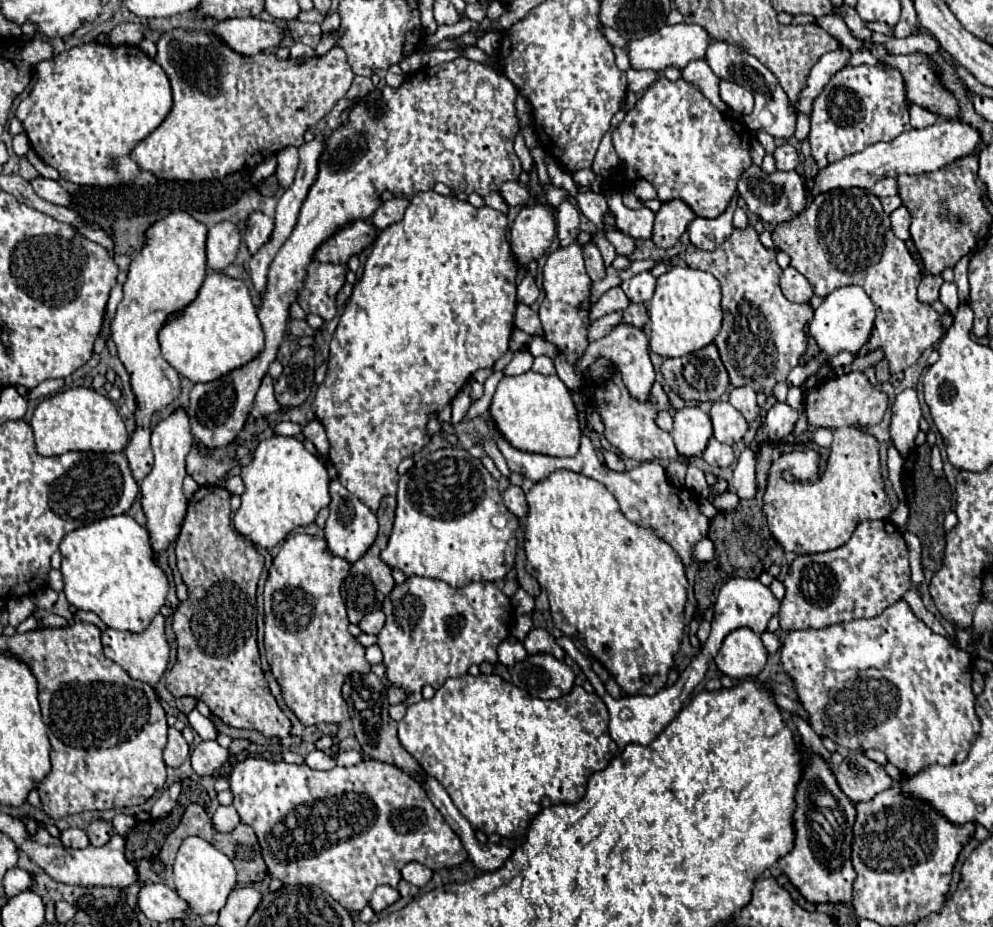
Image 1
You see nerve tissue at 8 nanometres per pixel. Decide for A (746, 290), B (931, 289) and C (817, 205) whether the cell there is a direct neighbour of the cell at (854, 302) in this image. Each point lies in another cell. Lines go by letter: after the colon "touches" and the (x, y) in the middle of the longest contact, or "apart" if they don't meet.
A: touches (809, 321)
B: apart
C: touches (871, 303)

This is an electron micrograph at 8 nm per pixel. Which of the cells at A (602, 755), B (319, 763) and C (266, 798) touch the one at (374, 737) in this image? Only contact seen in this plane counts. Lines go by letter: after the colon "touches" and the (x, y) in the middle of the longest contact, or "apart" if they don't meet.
A: touches (406, 749)
B: apart
C: touches (395, 766)

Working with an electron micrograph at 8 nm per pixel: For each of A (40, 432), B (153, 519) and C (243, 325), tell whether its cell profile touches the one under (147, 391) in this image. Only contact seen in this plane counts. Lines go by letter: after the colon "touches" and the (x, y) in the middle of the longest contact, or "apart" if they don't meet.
A: touches (128, 442)
B: touches (152, 453)
C: touches (165, 322)

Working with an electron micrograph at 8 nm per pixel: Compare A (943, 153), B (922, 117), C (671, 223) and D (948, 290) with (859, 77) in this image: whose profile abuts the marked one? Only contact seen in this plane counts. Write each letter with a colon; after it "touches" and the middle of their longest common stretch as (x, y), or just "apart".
A: touches (865, 148)
B: touches (908, 116)
C: apart
D: apart

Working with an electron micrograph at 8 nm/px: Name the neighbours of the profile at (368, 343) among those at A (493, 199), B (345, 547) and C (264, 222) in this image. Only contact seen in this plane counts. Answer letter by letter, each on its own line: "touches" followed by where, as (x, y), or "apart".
A: touches (496, 209)
B: touches (355, 496)
C: apart

